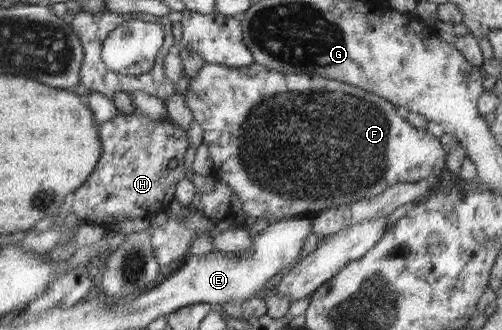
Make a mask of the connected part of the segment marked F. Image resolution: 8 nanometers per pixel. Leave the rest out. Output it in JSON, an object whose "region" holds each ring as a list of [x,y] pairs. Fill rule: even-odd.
{"region":[[[256,63],[243,68],[205,64],[195,77],[185,82],[183,87],[185,101],[192,110],[194,120],[203,129],[203,142],[208,145],[212,160],[212,174],[230,185],[231,191],[243,204],[244,211],[254,218],[255,221],[258,218],[259,220],[263,218],[263,220],[271,223],[272,221],[289,217],[317,216],[325,209],[359,202],[363,198],[374,198],[377,194],[384,192],[388,186],[399,182],[414,183],[418,180],[433,178],[446,168],[445,151],[443,151],[439,138],[429,134],[427,129],[415,128],[413,124],[410,124],[403,116],[397,113],[396,106],[391,104],[391,102],[337,80],[317,78],[317,76],[307,76],[307,74],[288,73],[285,75]]]}

